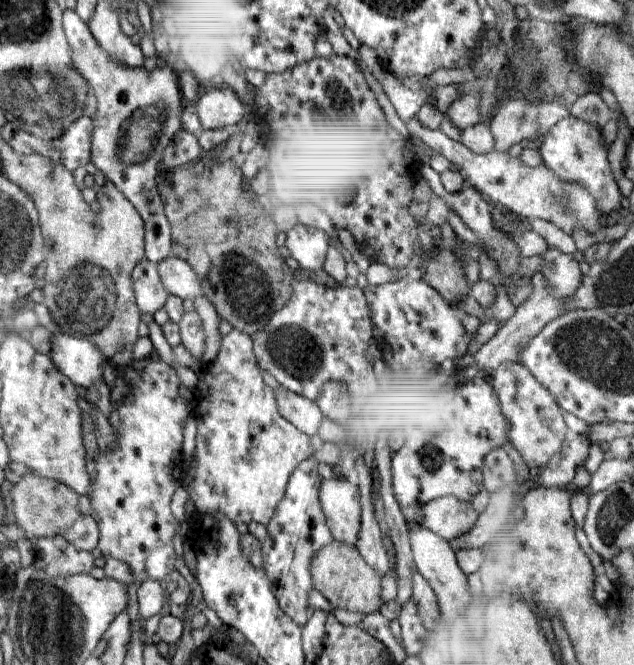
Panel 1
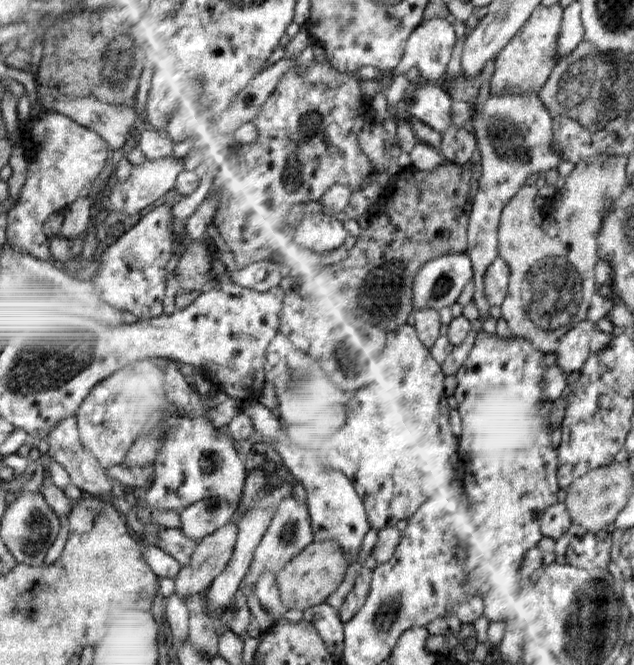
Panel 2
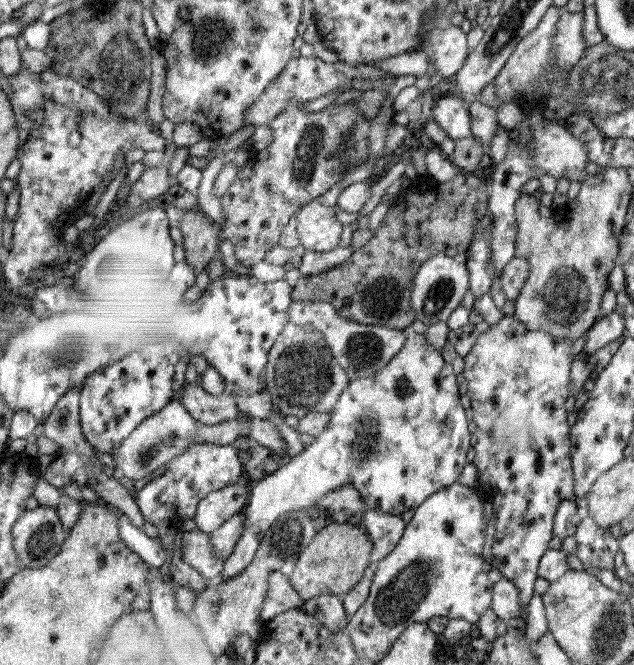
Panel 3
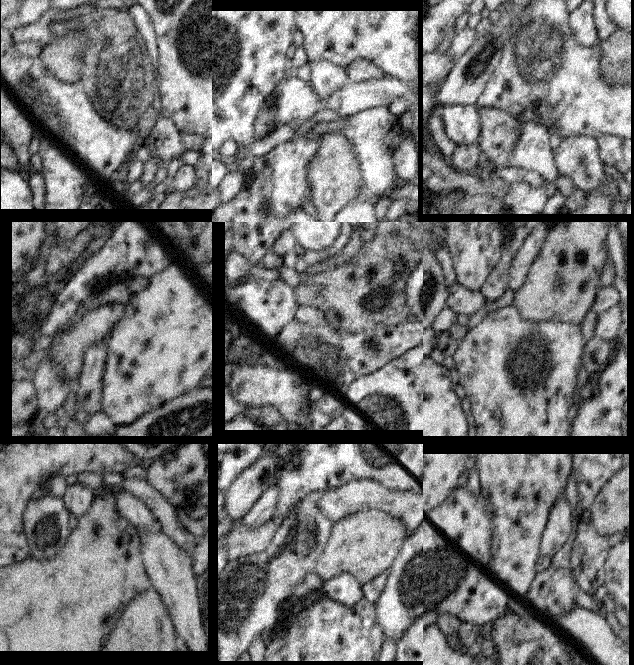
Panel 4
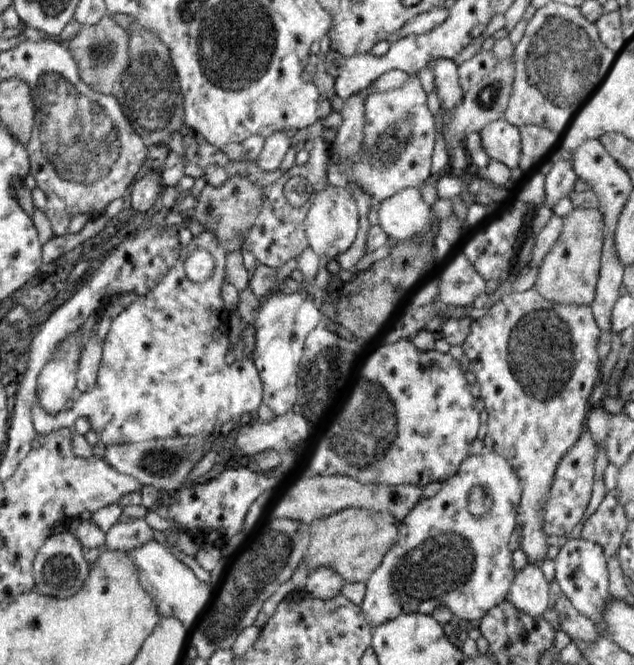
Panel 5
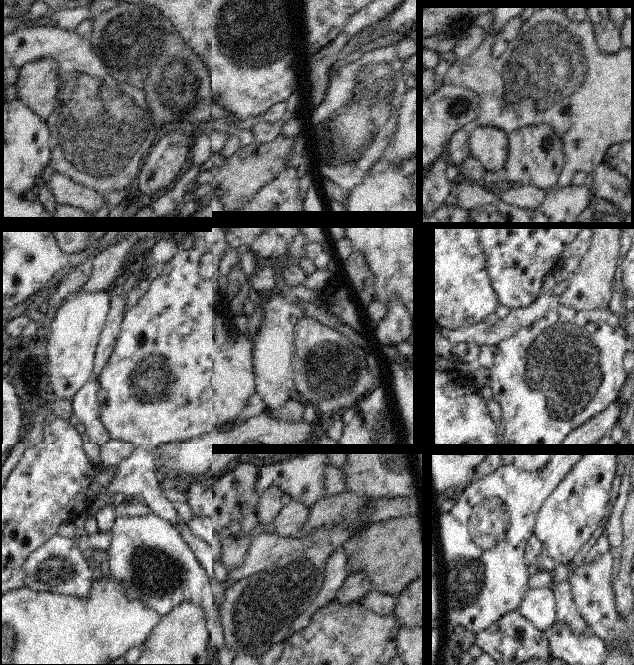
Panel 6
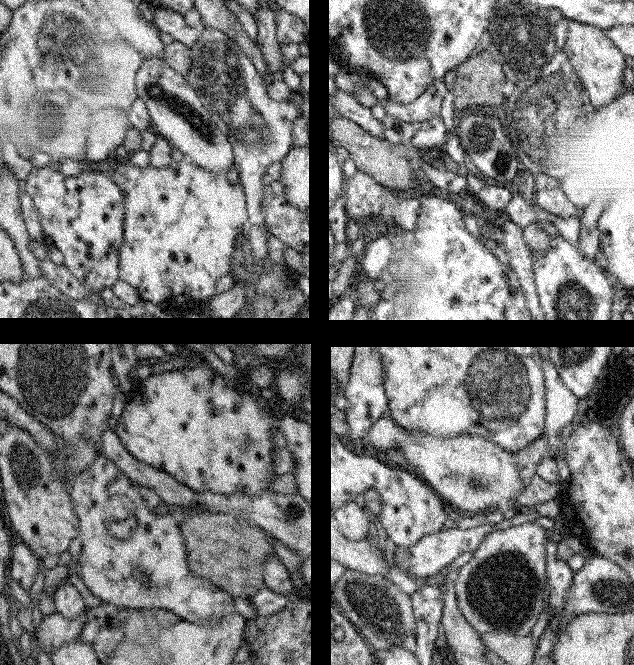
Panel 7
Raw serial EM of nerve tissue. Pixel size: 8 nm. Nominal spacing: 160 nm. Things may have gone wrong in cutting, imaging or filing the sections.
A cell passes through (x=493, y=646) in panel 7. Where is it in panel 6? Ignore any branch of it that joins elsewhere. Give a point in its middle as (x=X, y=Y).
(x=27, y=655)

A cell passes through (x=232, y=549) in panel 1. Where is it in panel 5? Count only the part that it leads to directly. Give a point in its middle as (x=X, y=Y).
(x=453, y=552)

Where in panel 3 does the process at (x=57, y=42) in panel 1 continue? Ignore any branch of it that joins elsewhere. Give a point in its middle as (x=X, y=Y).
(x=631, y=10)

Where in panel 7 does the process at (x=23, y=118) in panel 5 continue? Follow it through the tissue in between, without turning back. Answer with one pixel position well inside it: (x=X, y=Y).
(x=600, y=66)

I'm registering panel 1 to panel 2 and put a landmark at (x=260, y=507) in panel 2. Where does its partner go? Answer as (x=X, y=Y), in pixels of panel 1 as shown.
(x=376, y=502)

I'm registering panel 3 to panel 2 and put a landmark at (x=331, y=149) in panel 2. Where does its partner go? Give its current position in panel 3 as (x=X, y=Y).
(x=334, y=154)

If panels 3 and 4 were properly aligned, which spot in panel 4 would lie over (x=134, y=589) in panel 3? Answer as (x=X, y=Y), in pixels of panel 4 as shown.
(x=136, y=568)

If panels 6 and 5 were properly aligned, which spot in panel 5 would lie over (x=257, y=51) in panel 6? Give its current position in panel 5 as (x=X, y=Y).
(x=242, y=72)

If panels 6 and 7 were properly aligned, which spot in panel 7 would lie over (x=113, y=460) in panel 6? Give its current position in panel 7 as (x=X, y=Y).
(x=543, y=477)

